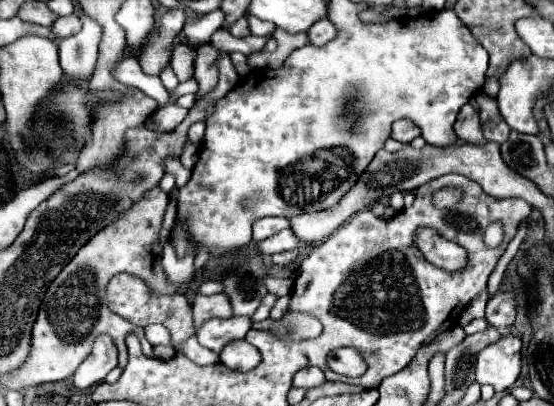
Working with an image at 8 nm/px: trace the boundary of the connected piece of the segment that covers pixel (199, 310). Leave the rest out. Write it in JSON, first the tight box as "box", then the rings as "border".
{"box":[193,293,231,331],"border":[[[217,293],[217,295],[195,295],[193,299],[193,323],[195,323],[195,331],[209,319],[219,317],[219,319],[227,319],[231,317],[231,305],[227,305],[227,295]]]}

